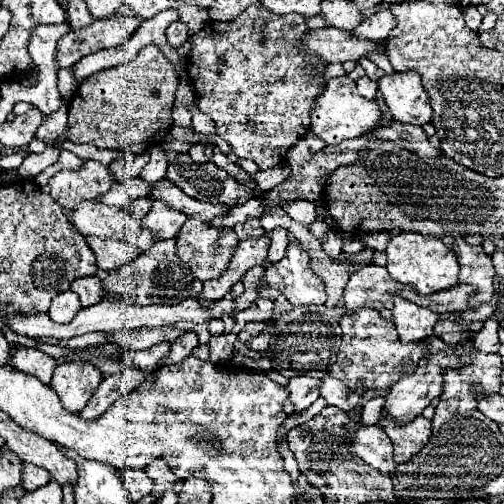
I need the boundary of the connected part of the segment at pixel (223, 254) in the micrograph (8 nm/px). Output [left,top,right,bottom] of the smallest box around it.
[176,216,240,281]

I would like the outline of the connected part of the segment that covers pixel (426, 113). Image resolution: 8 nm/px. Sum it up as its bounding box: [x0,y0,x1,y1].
[378,71,432,125]

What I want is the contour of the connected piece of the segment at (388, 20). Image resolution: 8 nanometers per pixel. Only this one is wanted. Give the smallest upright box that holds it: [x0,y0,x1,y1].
[352,9,394,41]

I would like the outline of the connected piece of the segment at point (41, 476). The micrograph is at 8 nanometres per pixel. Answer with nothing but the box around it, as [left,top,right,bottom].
[22,463,52,491]

